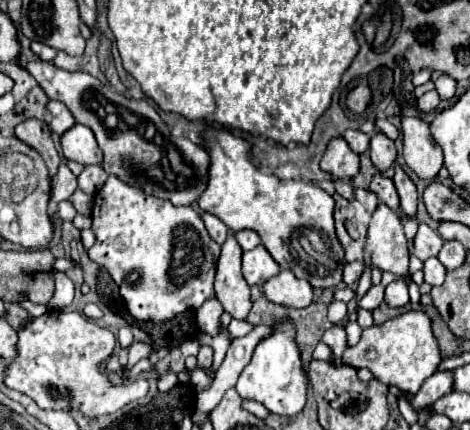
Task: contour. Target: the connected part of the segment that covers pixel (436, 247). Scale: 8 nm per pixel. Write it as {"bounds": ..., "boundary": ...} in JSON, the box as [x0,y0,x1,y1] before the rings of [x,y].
{"bounds":[414,223,444,261],"boundary":[[[420,223],[416,239],[414,239],[414,255],[426,261],[428,257],[438,255],[442,245],[444,245],[444,239],[434,229],[430,229],[426,223]]]}

